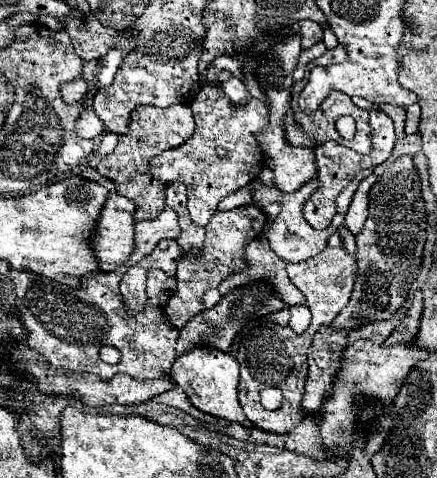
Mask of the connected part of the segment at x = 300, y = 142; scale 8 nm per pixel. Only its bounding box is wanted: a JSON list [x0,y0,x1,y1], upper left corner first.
[285,108,315,148]

